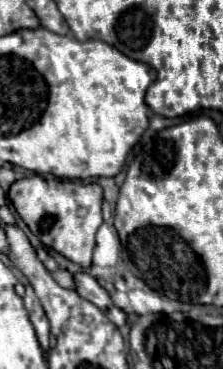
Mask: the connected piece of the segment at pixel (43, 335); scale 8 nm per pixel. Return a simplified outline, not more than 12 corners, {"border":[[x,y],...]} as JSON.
{"border":[[31,287],[23,295],[43,349],[49,349],[49,321]]}

